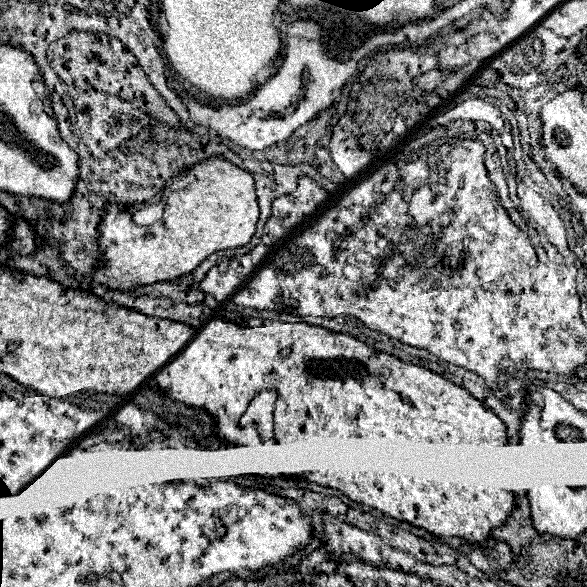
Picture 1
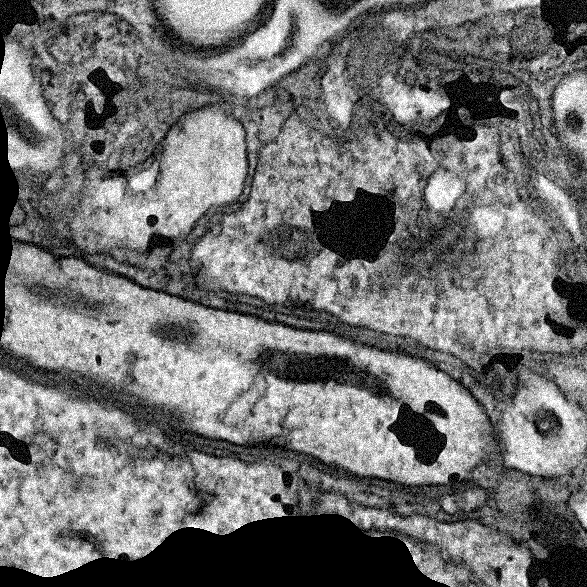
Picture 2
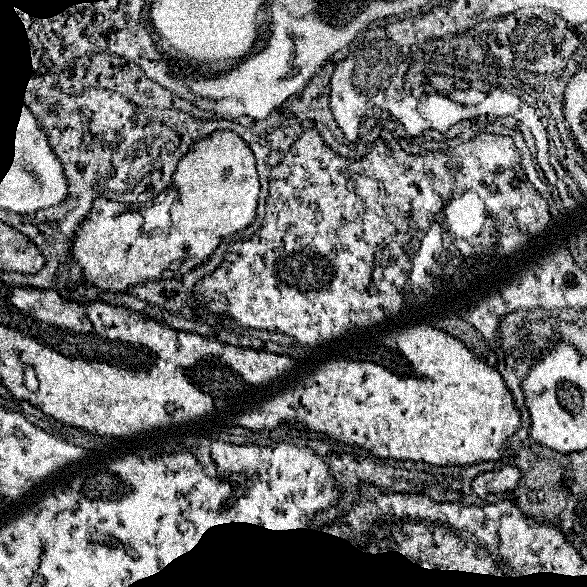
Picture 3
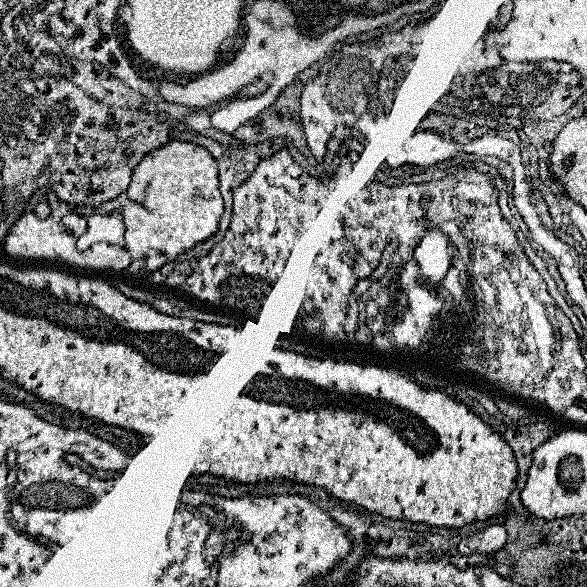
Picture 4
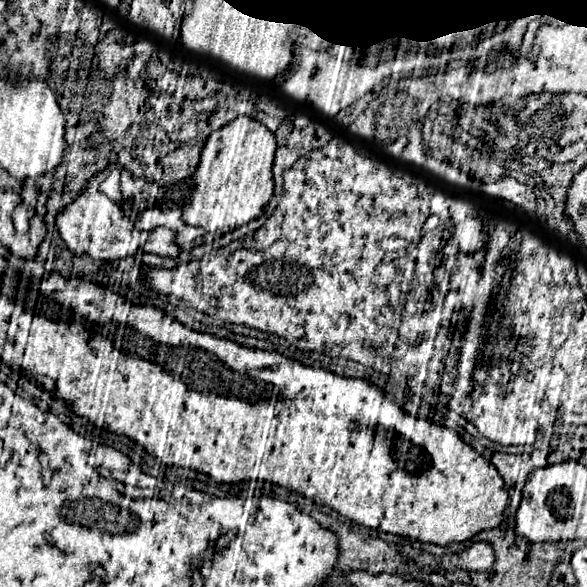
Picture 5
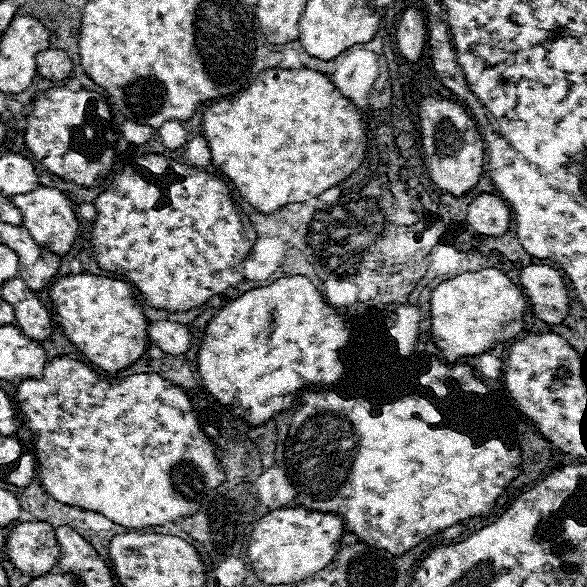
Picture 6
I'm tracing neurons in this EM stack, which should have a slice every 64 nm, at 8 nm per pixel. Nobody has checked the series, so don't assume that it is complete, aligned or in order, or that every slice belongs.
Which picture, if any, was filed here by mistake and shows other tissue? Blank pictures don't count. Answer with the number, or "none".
6

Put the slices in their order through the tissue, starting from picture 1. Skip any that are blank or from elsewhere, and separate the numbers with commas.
1, 2, 3, 4, 5

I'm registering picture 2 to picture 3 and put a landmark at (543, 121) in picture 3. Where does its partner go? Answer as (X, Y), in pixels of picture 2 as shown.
(531, 110)

